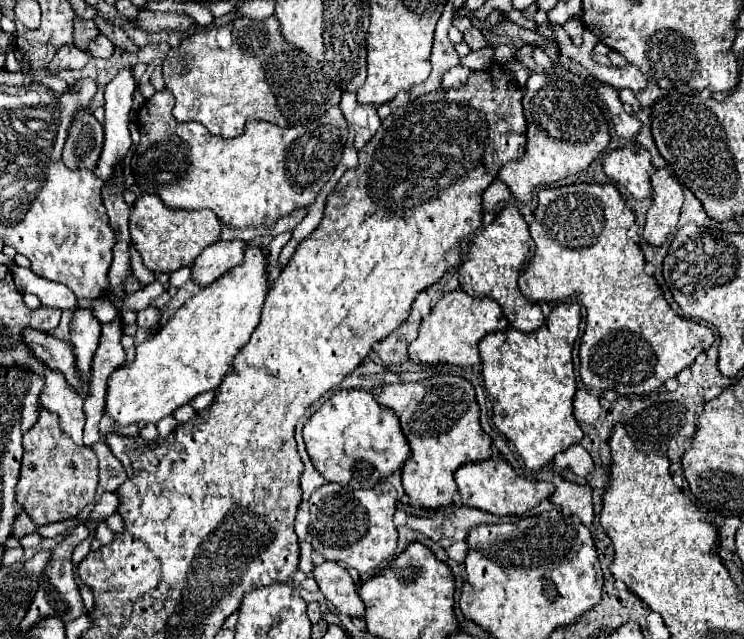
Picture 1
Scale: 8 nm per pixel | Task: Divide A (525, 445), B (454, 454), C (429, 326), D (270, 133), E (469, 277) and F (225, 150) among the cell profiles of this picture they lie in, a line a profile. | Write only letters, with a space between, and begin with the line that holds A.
A
B
C
D F
E

